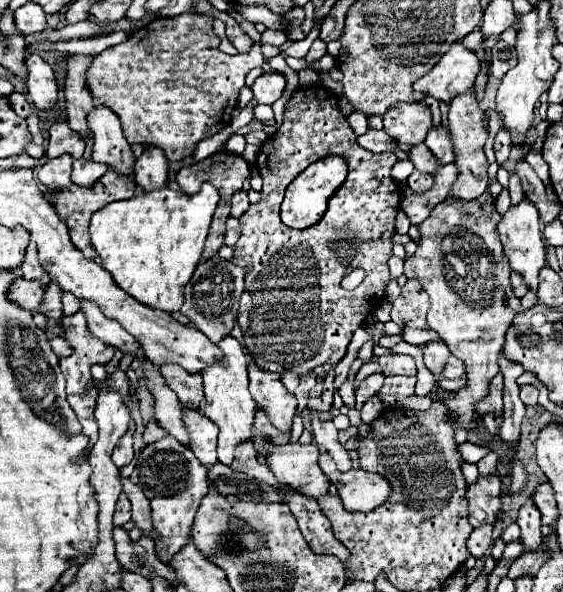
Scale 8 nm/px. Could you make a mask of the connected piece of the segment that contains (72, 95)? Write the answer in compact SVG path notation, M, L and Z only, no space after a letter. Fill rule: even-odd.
M66 55L68 57L68 79L64 85L64 105L68 111L68 125L78 131L82 137L88 133L86 113L92 109L92 97L86 89L84 71L90 65L90 57Z

